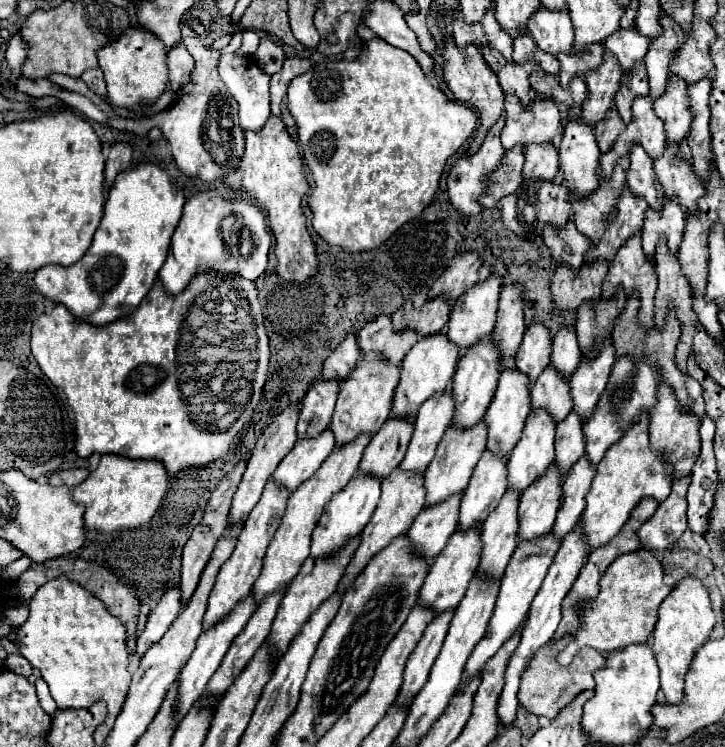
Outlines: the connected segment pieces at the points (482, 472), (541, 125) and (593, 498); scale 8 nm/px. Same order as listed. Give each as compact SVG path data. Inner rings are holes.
M485 450L465 490L459 514L459 528L465 530L469 526L481 526L483 520L497 508L505 490L507 458Z
M505 96L507 124L501 130L501 142L505 150L515 144L527 146L529 142L553 140L561 124L559 110L553 100L537 98L529 106L523 106L517 96Z
M643 410L639 422L607 450L607 456L597 466L597 476L593 478L591 492L587 494L587 508L583 512L583 530L589 546L597 548L607 544L623 528L631 508L635 508L641 498L651 496L663 502L671 492L671 474L673 466L649 446L649 416Z

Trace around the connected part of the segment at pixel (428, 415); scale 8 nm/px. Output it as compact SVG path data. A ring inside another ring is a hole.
M437 392L431 400L423 402L417 418L415 418L415 432L409 444L409 450L399 464L403 470L423 472L427 464L435 456L435 448L443 438L445 428L451 424L455 412L455 400L451 392Z

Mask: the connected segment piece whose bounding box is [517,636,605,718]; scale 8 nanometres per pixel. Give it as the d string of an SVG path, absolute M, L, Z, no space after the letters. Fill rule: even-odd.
M563 636L561 640L557 640L555 644L545 644L543 648L539 648L533 656L533 660L529 662L529 666L523 670L521 674L521 684L519 684L519 692L517 692L517 700L519 704L535 714L535 716L547 716L547 718L555 718L559 714L561 708L565 708L577 694L581 694L583 690L591 690L595 686L593 682L593 672L603 668L605 664L605 656L601 656L597 650L593 648L581 648L573 662L569 666L561 666L557 664L557 654L571 642L571 636Z

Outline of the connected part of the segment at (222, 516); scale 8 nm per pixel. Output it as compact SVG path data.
M241 460L237 462L237 466L223 476L223 480L219 482L219 486L213 490L209 502L207 502L207 508L205 508L205 514L203 514L203 520L193 528L193 534L191 538L187 540L187 544L183 546L183 568L181 568L181 592L183 592L183 604L187 604L187 600L193 596L197 584L199 584L199 578L201 578L201 572L205 568L205 564L209 562L211 558L211 552L219 540L219 536L225 532L225 528L229 526L229 508L231 508L231 500L233 500L233 494L237 490L237 484L245 472L245 466L247 462Z

